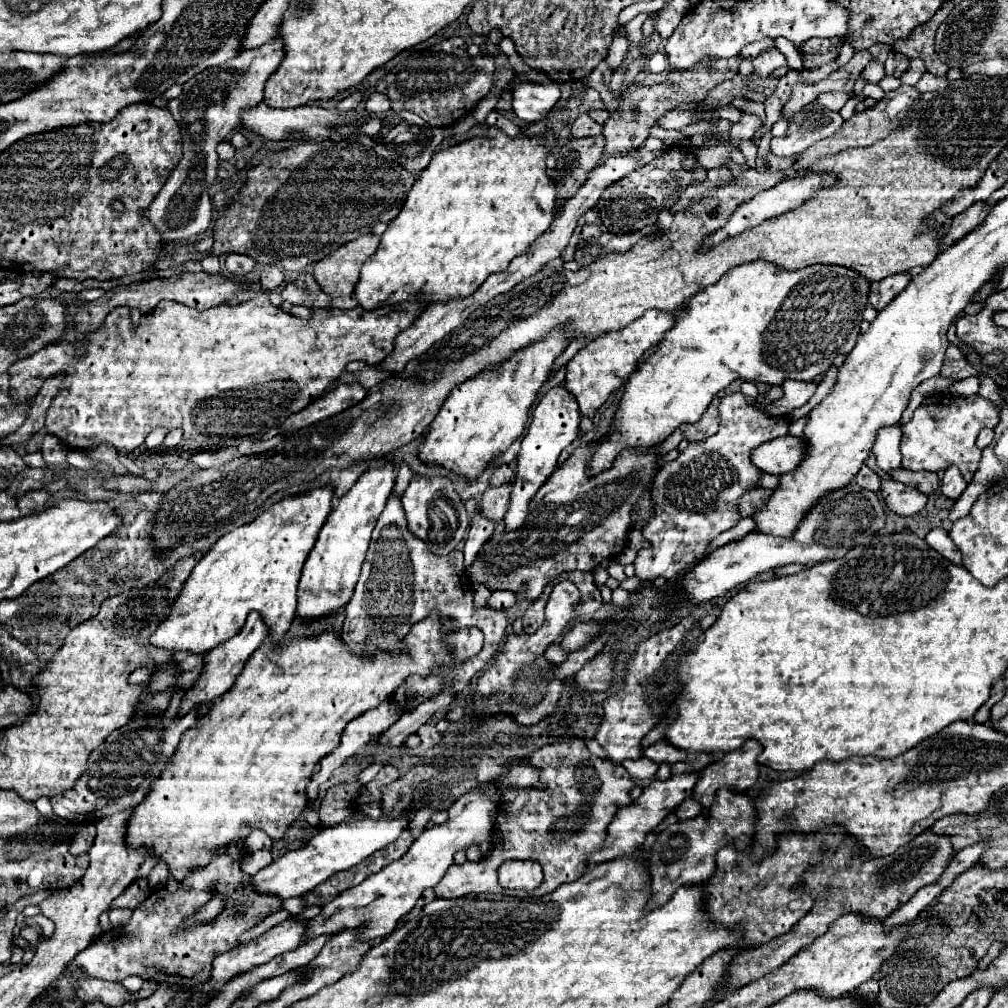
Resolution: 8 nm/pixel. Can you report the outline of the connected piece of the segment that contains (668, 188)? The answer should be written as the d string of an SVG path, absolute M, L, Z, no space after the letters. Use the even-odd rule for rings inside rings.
M675 145L675 147L667 149L661 157L657 157L651 163L643 165L641 169L633 171L631 173L633 177L623 177L623 179L619 179L619 183L613 183L611 187L607 187L607 191L603 191L603 195L601 195L599 203L597 203L603 227L607 231L611 231L611 233L617 233L617 235L649 227L649 225L653 225L657 221L659 211L665 209L665 207L667 209L673 207L673 203L679 199L679 195L693 181L705 181L707 169L701 167L701 163L695 163L693 169L683 169L683 159L685 159L683 149L679 149ZM679 165L681 165L681 169L679 169ZM669 169L677 169L677 171L669 171Z

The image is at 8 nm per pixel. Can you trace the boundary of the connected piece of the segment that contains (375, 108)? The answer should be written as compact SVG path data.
M373 93L365 101L365 109L371 111L371 113L385 113L389 109L389 99L383 93Z

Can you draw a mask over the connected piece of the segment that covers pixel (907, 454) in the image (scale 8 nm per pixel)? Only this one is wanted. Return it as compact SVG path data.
M937 393L933 401L915 409L909 423L901 425L903 439L901 439L901 455L903 463L901 467L913 469L913 471L939 471L947 469L949 465L957 465L965 477L965 481L971 481L973 473L979 467L981 449L975 445L975 439L983 427L995 427L999 423L999 409L981 395L971 397L955 397L955 395L943 395Z

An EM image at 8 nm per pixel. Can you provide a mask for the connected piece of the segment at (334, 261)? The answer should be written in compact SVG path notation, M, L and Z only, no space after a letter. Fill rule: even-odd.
M363 235L343 247L327 255L315 263L313 277L319 287L331 297L347 297L353 295L355 283L359 281L363 263L375 253L379 245L379 235Z

